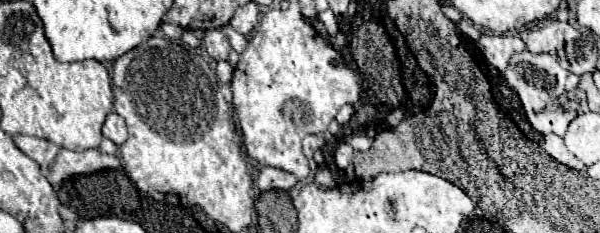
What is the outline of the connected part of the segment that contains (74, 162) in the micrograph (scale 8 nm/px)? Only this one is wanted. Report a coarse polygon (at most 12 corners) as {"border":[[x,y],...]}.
{"border":[[61,149],[47,179],[59,185],[71,175],[117,169],[119,159],[97,149]]}

